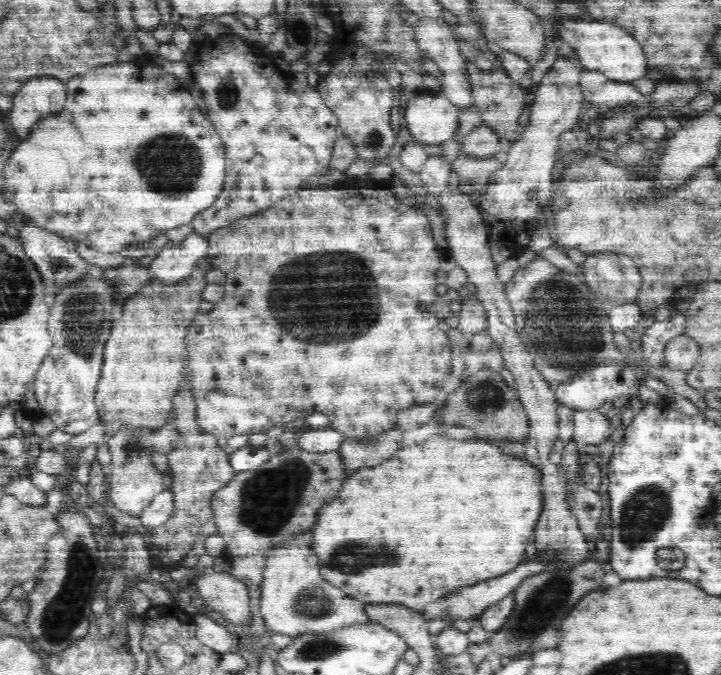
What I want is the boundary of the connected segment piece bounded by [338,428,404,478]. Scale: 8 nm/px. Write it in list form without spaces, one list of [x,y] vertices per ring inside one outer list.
[[[396,428],[363,441],[345,439],[338,446],[344,473],[350,478],[362,468],[386,462],[398,448],[404,446],[402,439],[403,432]]]

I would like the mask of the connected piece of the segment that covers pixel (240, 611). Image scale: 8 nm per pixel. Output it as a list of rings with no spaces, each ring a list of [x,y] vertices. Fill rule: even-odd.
[[[206,571],[196,576],[193,582],[197,585],[202,597],[202,604],[198,611],[204,613],[207,608],[220,613],[231,625],[247,624],[251,620],[252,610],[250,609],[250,592],[248,585],[231,573]]]

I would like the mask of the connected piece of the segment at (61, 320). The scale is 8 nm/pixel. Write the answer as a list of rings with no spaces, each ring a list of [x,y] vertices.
[[[97,271],[85,281],[78,281],[58,293],[56,302],[50,307],[52,308],[50,310],[50,336],[52,336],[54,346],[50,347],[50,352],[40,362],[36,380],[34,380],[35,390],[37,390],[37,400],[42,405],[43,414],[52,420],[54,427],[71,435],[83,433],[100,419],[94,392],[96,392],[96,382],[100,378],[104,342],[109,337],[106,334],[106,328],[110,330],[110,322],[114,320],[108,316],[116,314],[112,299],[108,285],[101,280],[100,272]]]

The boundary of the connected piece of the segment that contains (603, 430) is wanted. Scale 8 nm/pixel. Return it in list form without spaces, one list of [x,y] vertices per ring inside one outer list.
[[[598,408],[575,409],[572,416],[572,440],[578,445],[601,445],[612,436],[610,418]]]

